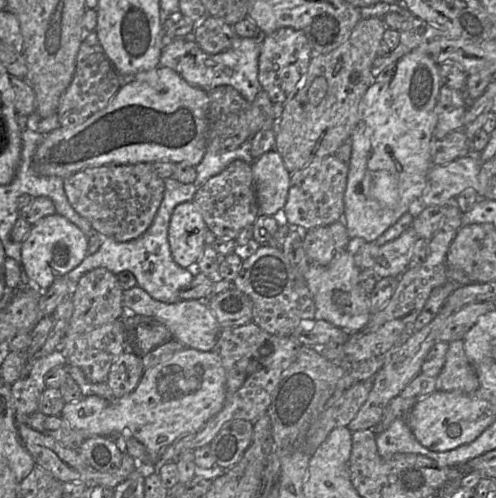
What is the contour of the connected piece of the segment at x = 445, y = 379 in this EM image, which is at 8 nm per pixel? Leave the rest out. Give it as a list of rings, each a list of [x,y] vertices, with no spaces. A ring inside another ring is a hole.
[[[463,340],[449,342],[444,367],[436,377],[436,391],[469,394],[479,389],[480,382],[465,354]]]

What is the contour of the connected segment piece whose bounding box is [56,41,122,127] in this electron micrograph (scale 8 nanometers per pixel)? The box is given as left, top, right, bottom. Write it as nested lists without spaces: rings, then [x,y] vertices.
[[[82,41],[77,56],[76,68],[70,85],[62,94],[56,115],[60,127],[73,127],[105,108],[122,85],[122,77],[105,56],[101,46],[91,46]]]

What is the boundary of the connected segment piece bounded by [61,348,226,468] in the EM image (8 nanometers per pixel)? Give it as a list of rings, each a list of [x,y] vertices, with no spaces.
[[[183,348],[154,367],[144,370],[137,387],[131,393],[113,400],[106,400],[97,395],[83,396],[78,402],[65,404],[61,418],[72,429],[82,432],[86,438],[92,436],[135,437],[145,446],[151,463],[158,468],[162,451],[172,443],[202,428],[211,417],[222,410],[225,397],[226,372],[220,356],[214,351],[204,352]]]

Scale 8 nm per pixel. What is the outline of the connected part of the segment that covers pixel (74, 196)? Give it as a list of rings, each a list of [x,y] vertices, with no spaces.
[[[152,163],[109,164],[80,170],[63,179],[70,205],[85,218],[92,229],[103,236],[124,242],[142,235],[151,225],[164,195],[164,179],[155,172]]]

